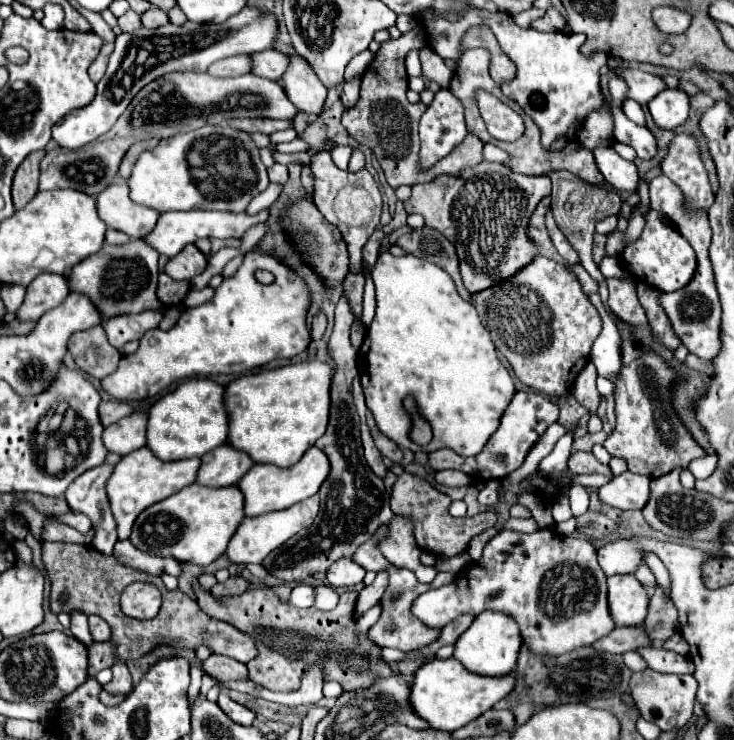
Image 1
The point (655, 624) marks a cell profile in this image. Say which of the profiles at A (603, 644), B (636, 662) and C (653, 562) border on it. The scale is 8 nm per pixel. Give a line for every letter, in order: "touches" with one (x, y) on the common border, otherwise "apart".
A: touches (646, 635)
B: apart
C: touches (663, 592)

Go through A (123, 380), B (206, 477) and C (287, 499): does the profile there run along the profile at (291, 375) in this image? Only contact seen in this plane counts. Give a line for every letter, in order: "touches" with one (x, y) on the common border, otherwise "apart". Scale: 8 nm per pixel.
A: touches (249, 371)
B: touches (241, 451)
C: touches (288, 466)

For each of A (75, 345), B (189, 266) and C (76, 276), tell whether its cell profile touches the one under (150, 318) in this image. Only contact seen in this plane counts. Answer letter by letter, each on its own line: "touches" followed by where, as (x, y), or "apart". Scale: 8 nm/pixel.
A: touches (107, 337)
B: apart
C: touches (133, 313)

